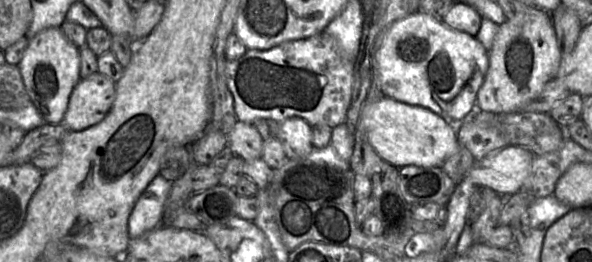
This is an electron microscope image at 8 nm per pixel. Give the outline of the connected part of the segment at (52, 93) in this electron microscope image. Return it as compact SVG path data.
M61 27L46 28L29 42L19 69L25 89L46 124L60 124L70 95L80 78L80 49L63 33Z

